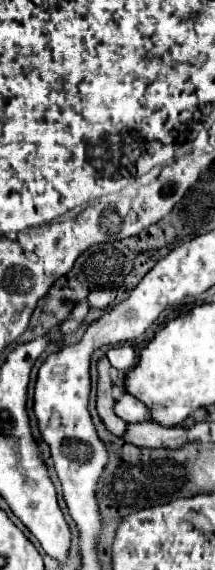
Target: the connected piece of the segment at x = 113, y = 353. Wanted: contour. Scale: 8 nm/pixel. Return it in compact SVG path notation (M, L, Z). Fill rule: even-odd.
M121 344L121 346L113 346L107 350L107 358L111 362L113 368L117 370L131 370L135 366L135 350L129 344Z

